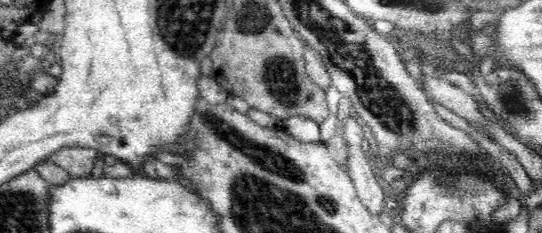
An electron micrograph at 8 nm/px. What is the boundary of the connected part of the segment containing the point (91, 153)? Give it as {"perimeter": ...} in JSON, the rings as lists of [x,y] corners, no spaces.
{"perimeter":[[[66,147],[50,157],[57,167],[68,171],[72,177],[88,177],[94,168],[97,150],[93,148]]]}

